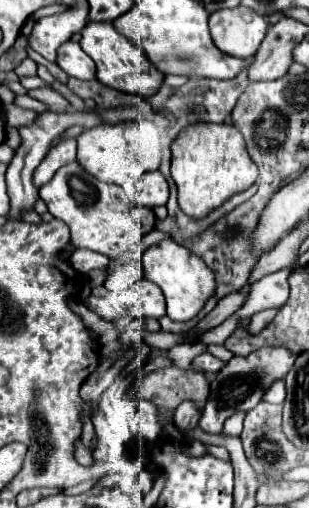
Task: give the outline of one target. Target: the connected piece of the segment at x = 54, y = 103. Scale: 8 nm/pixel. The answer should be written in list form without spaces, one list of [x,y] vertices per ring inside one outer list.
[[[51,87],[29,91],[29,95],[35,97],[35,99],[39,99],[39,101],[43,101],[43,103],[49,107],[49,111],[53,111],[53,113],[67,113],[67,109],[69,109],[69,101],[63,99],[63,97],[61,97],[55,89],[51,89]]]

